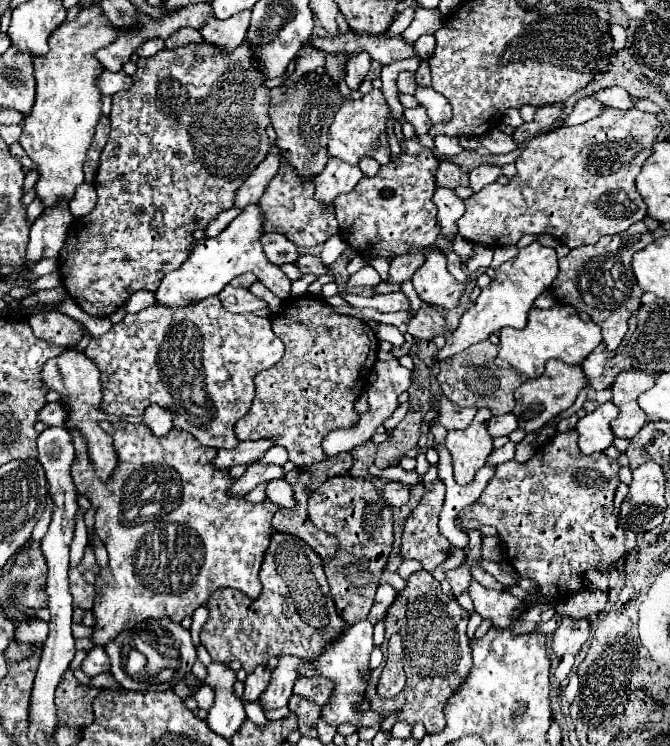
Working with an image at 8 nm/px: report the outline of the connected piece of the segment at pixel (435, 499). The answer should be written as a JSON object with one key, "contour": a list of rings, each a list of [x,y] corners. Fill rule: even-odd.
{"contour":[[[436,480],[434,488],[418,502],[418,506],[410,512],[410,516],[404,522],[404,532],[402,532],[402,546],[400,546],[400,558],[402,560],[418,560],[424,570],[434,572],[442,562],[446,562],[448,552],[450,552],[450,542],[442,536],[438,530],[438,516],[442,510],[444,502],[444,482]]]}

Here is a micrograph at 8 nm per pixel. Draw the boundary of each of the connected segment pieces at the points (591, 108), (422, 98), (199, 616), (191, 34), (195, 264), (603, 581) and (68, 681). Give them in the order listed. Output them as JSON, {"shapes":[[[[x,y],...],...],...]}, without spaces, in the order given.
{"shapes":[[[[582,98],[576,102],[572,114],[568,114],[562,122],[562,126],[578,126],[578,124],[584,124],[592,118],[596,118],[602,110],[602,104],[596,102],[596,100],[590,100],[590,98]]],[[[418,86],[414,98],[428,110],[428,116],[432,122],[448,122],[452,116],[452,108],[448,104],[448,100],[438,94],[436,90],[428,88],[428,86]]],[[[205,605],[200,606],[192,615],[192,625],[189,629],[195,647],[200,645],[200,632],[202,626],[206,622],[209,615],[209,610]]],[[[182,28],[172,38],[166,40],[166,48],[174,50],[174,48],[180,48],[180,46],[186,46],[186,44],[200,44],[200,42],[204,42],[204,40],[202,40],[202,36],[200,36],[198,30],[194,30],[194,28]]],[[[250,204],[242,210],[242,216],[238,216],[222,234],[198,242],[190,258],[178,270],[162,278],[162,286],[156,290],[156,304],[168,308],[186,308],[198,300],[216,296],[226,284],[230,284],[232,278],[244,272],[252,272],[278,298],[282,300],[290,298],[290,278],[276,264],[268,262],[260,246],[260,236],[262,236],[262,212],[256,204]]],[[[590,570],[584,578],[588,588],[598,588],[598,590],[608,590],[608,574],[600,574],[596,570]]],[[[66,670],[56,688],[56,716],[58,726],[68,726],[74,730],[84,730],[94,722],[92,704],[100,696],[102,688],[90,688],[80,684],[72,670]]]]}

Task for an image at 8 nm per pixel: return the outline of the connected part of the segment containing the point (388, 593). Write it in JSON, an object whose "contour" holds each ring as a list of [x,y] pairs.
{"contour":[[[380,584],[380,586],[378,586],[378,592],[376,592],[376,596],[374,596],[374,604],[372,604],[372,608],[370,608],[368,620],[370,620],[372,624],[376,624],[378,620],[382,620],[384,614],[386,614],[386,610],[388,610],[390,604],[394,602],[394,598],[396,598],[396,592],[394,592],[388,584]]]}

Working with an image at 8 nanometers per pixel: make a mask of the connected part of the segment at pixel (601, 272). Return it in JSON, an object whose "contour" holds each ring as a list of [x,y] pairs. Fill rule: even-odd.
{"contour":[[[644,222],[632,224],[628,230],[602,236],[594,246],[580,246],[568,252],[568,256],[560,258],[560,270],[550,290],[560,304],[570,304],[578,312],[590,314],[592,322],[602,328],[604,342],[608,350],[616,350],[628,330],[628,318],[636,314],[640,308],[640,296],[644,294],[636,284],[636,278],[630,268],[632,254],[636,250],[646,248],[652,242],[650,230]]]}

